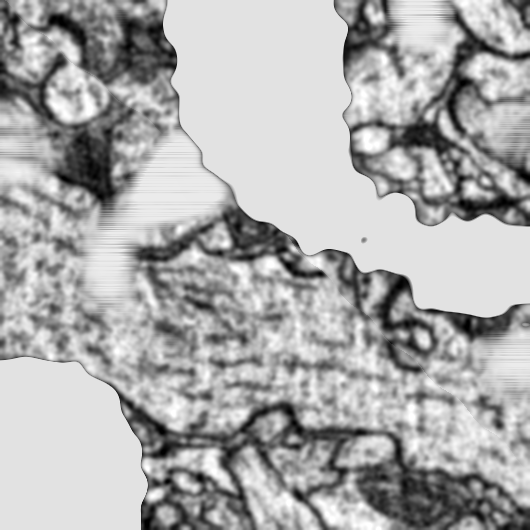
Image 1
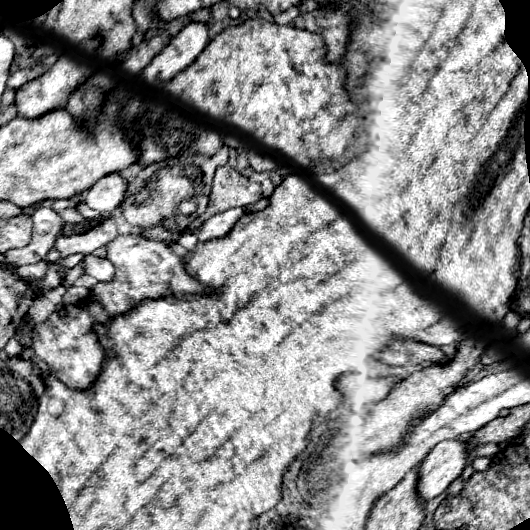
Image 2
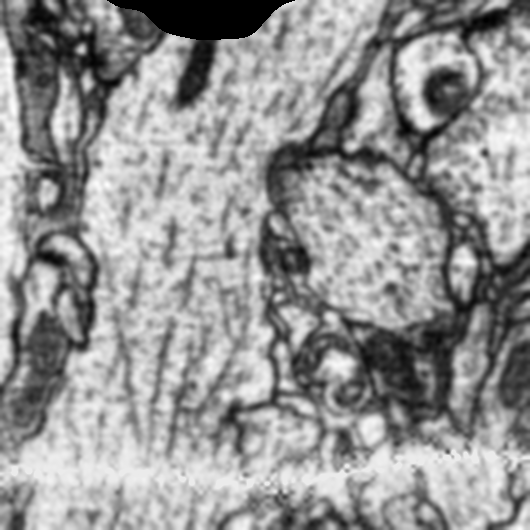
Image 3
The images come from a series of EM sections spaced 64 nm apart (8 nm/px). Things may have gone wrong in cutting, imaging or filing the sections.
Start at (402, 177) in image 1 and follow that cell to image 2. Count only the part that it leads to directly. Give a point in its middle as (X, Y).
(84, 242)

